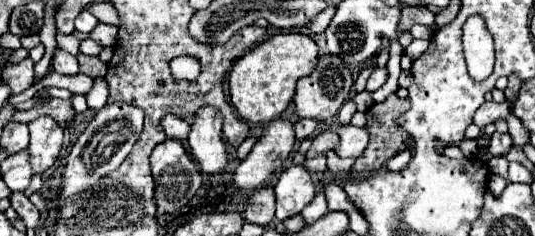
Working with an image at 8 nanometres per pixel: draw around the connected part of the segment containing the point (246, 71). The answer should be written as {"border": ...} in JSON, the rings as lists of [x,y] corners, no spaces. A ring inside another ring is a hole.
{"border":[[[279,33],[263,41],[255,49],[247,51],[233,65],[229,73],[229,95],[231,95],[231,103],[235,105],[239,117],[245,121],[253,121],[253,123],[269,123],[271,119],[279,117],[295,95],[297,79],[301,79],[303,75],[309,75],[315,69],[315,63],[317,63],[317,45],[309,35],[303,35],[303,33]]]}

